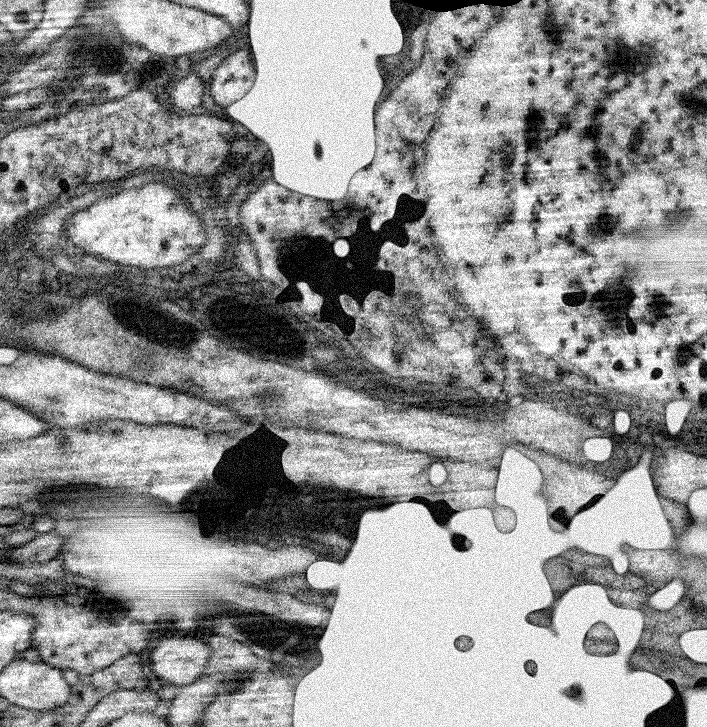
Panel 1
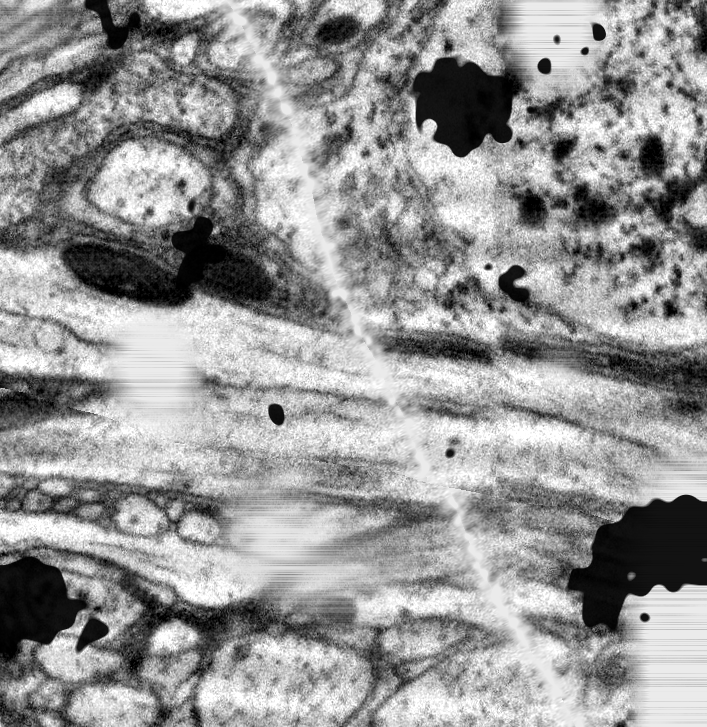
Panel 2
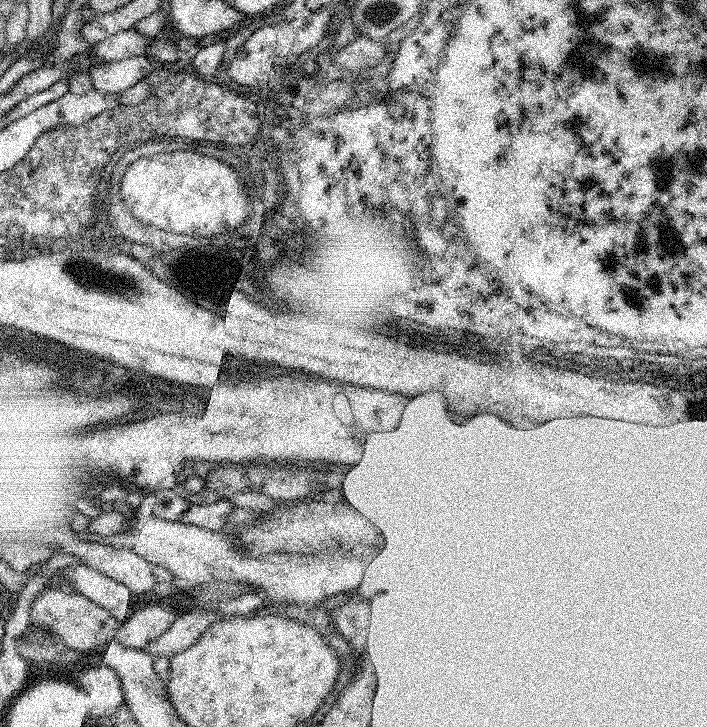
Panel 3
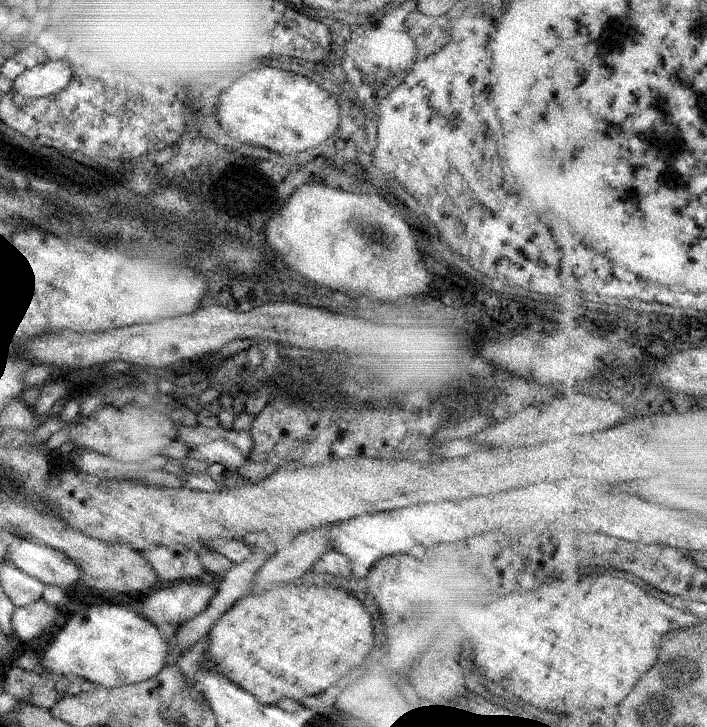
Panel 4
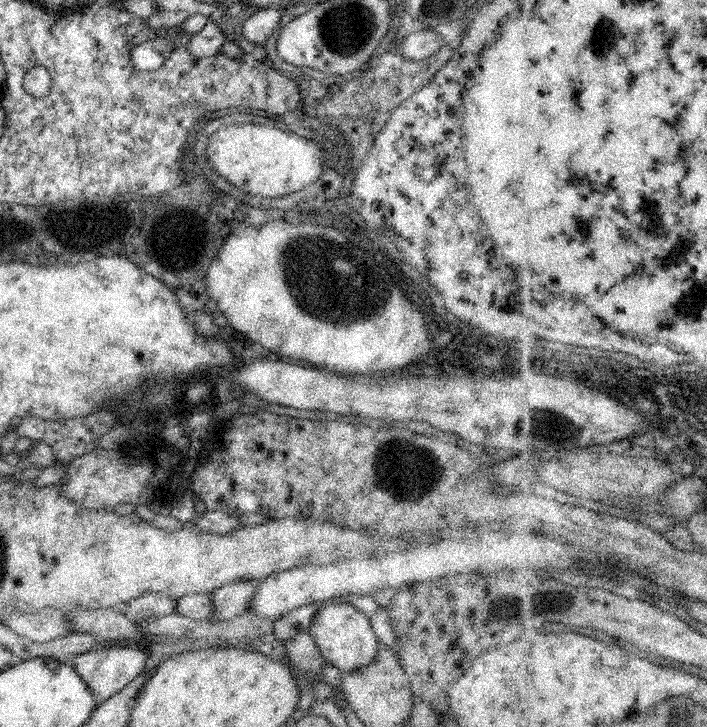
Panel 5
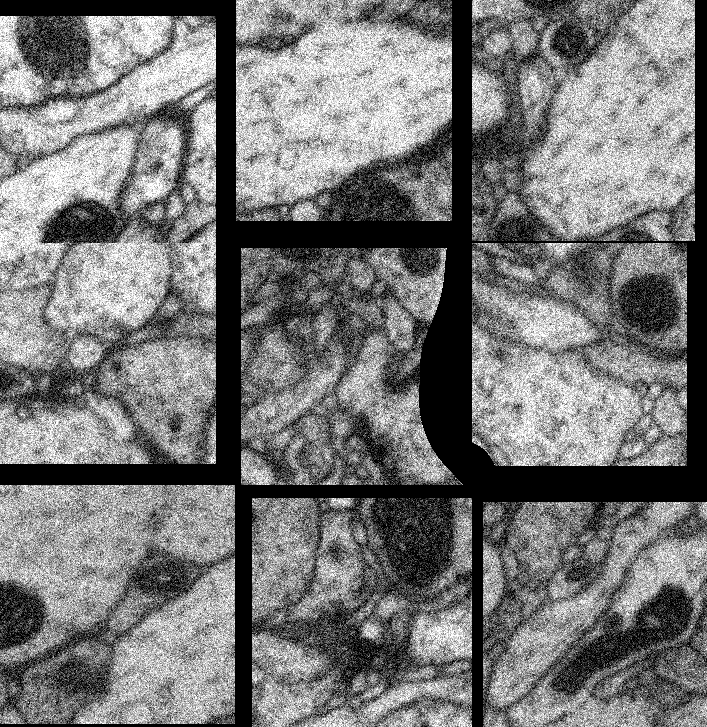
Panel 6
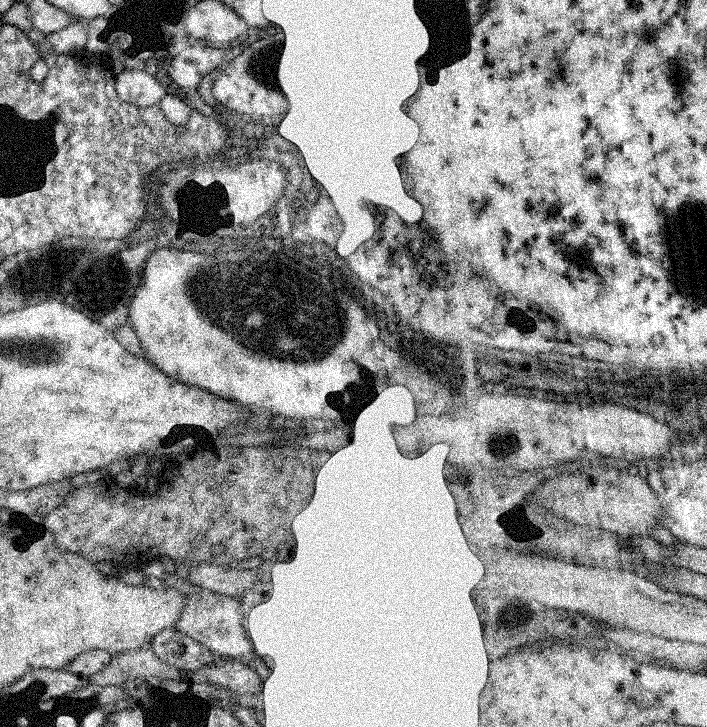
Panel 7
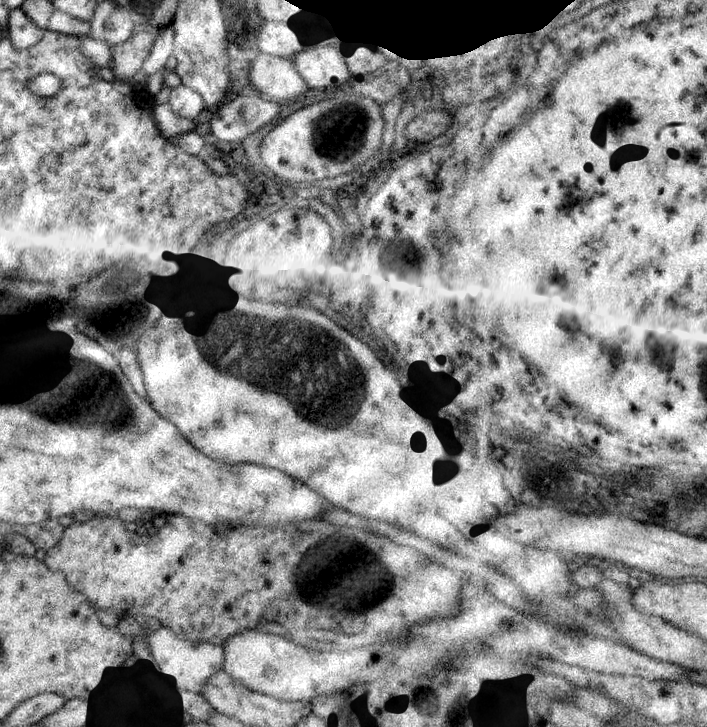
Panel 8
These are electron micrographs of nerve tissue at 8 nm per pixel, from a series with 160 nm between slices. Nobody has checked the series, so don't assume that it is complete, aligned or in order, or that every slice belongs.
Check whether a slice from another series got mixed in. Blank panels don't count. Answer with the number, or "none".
6

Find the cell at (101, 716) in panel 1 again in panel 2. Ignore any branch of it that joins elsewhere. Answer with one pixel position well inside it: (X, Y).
(170, 671)

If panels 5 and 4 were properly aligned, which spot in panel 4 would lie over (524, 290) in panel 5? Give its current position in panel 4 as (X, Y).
(565, 240)

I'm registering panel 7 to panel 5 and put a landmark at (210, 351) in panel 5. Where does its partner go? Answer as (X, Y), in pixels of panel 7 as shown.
(155, 391)

